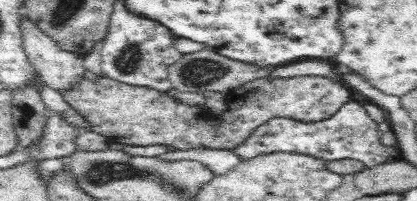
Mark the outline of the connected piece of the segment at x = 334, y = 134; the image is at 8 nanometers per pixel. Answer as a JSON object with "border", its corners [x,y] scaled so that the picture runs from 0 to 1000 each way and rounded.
{"border":[[[844,498],[820,522],[801,572],[755,607],[734,612],[695,587],[645,592],[638,612],[614,632],[580,711],[547,746],[554,746],[580,806],[624,771],[693,761],[741,771],[772,801],[851,791],[878,846],[887,846],[892,831],[930,811],[962,771],[954,726],[916,716],[911,701],[916,657],[906,642],[906,617],[868,542],[863,512]]]}

